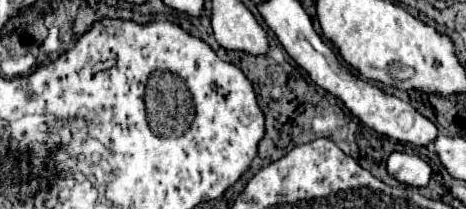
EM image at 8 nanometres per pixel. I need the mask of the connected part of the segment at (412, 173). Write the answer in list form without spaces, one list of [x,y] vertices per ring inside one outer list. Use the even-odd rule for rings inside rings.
[[[392,153],[388,157],[388,173],[400,183],[426,187],[432,179],[432,167],[416,155],[408,153]]]

